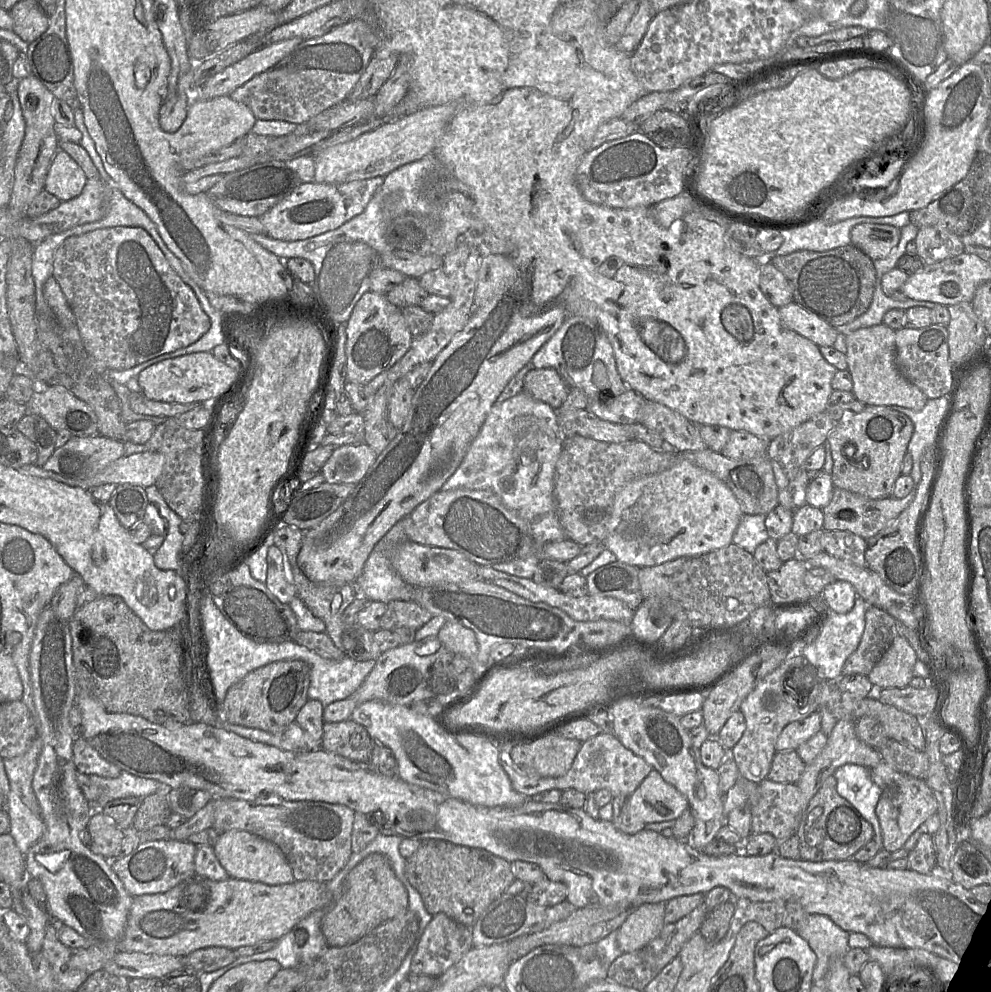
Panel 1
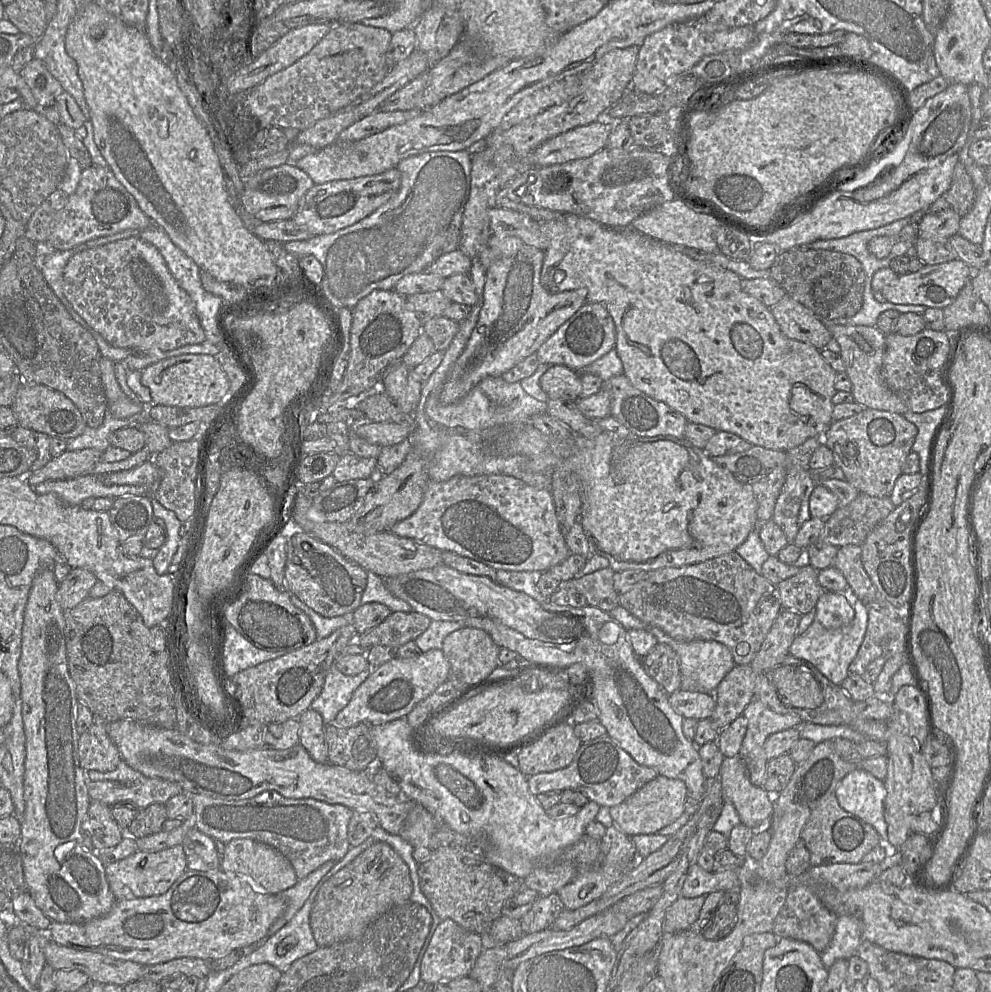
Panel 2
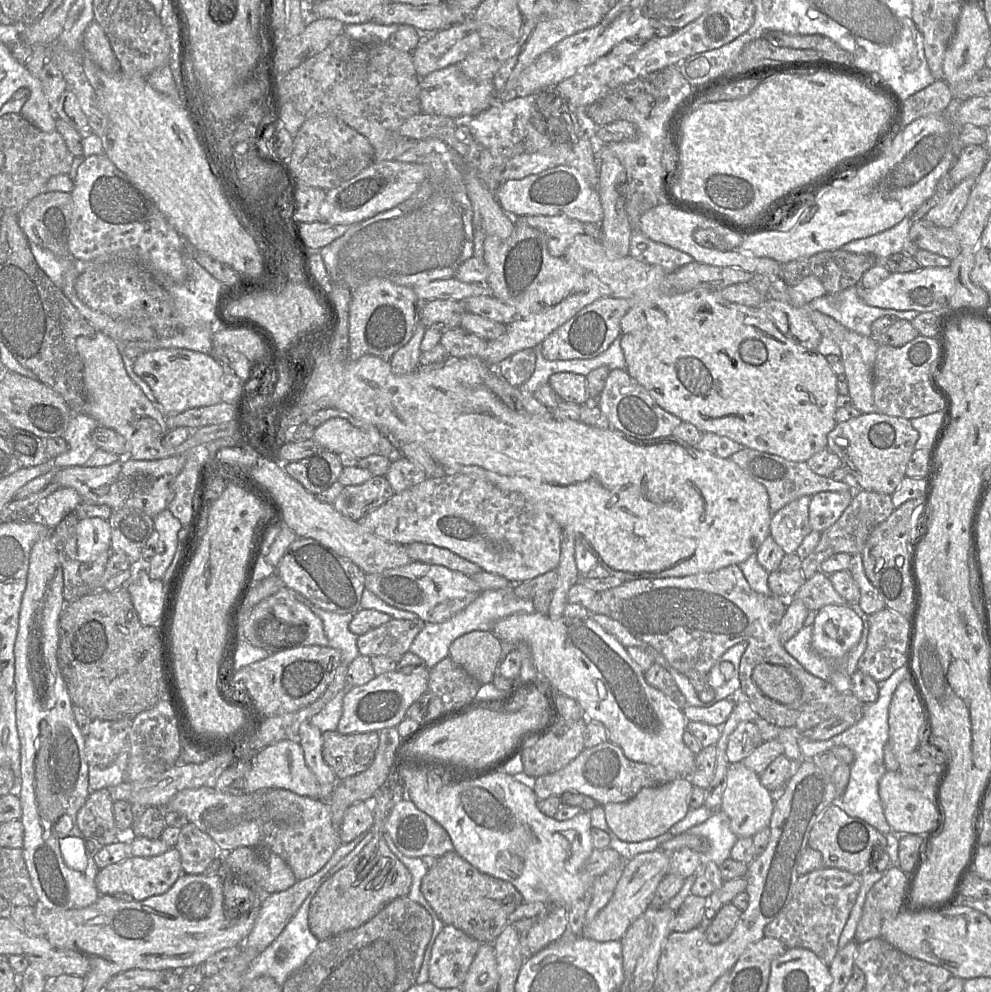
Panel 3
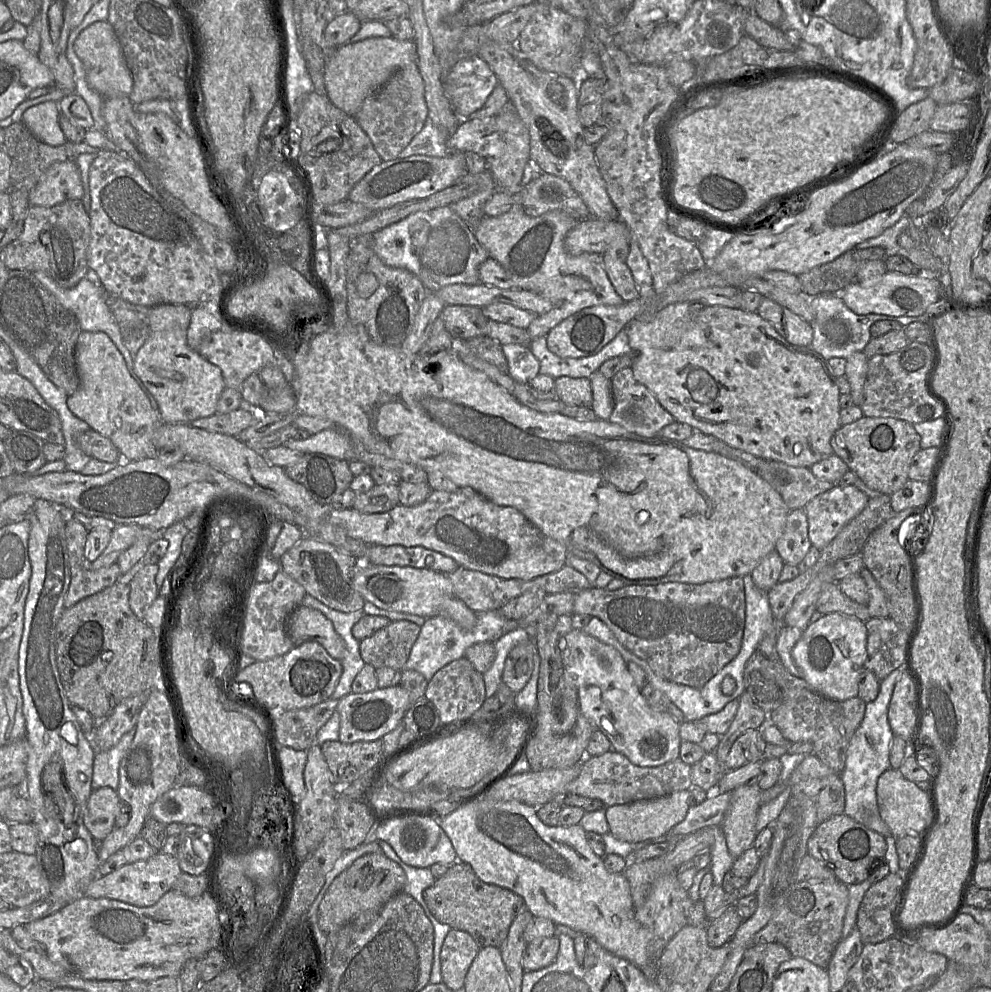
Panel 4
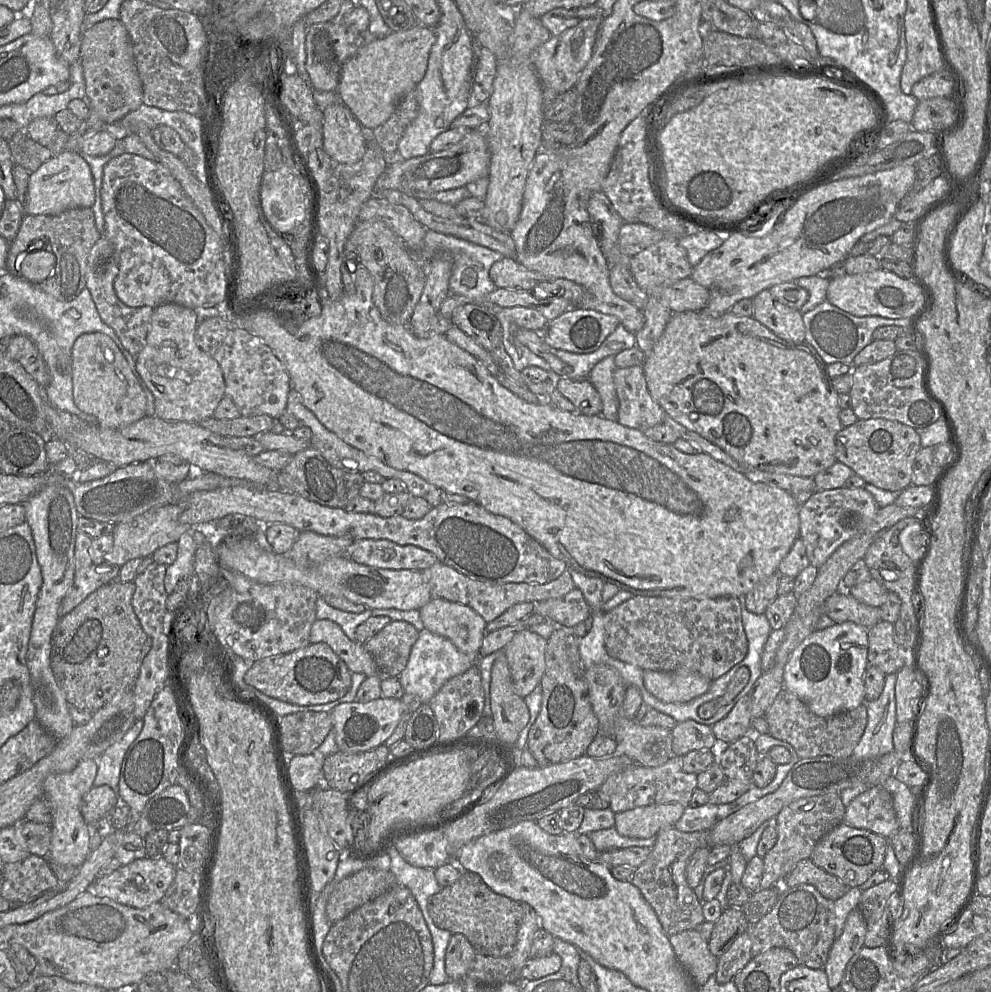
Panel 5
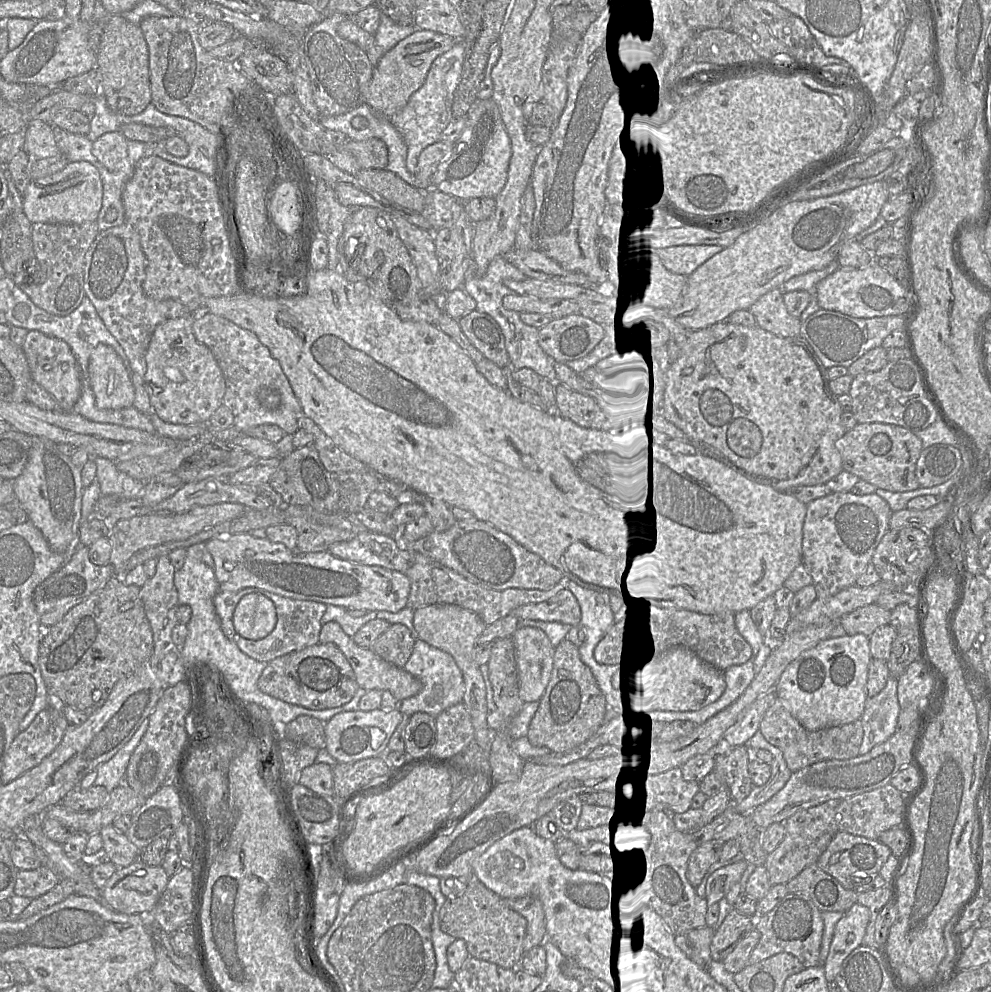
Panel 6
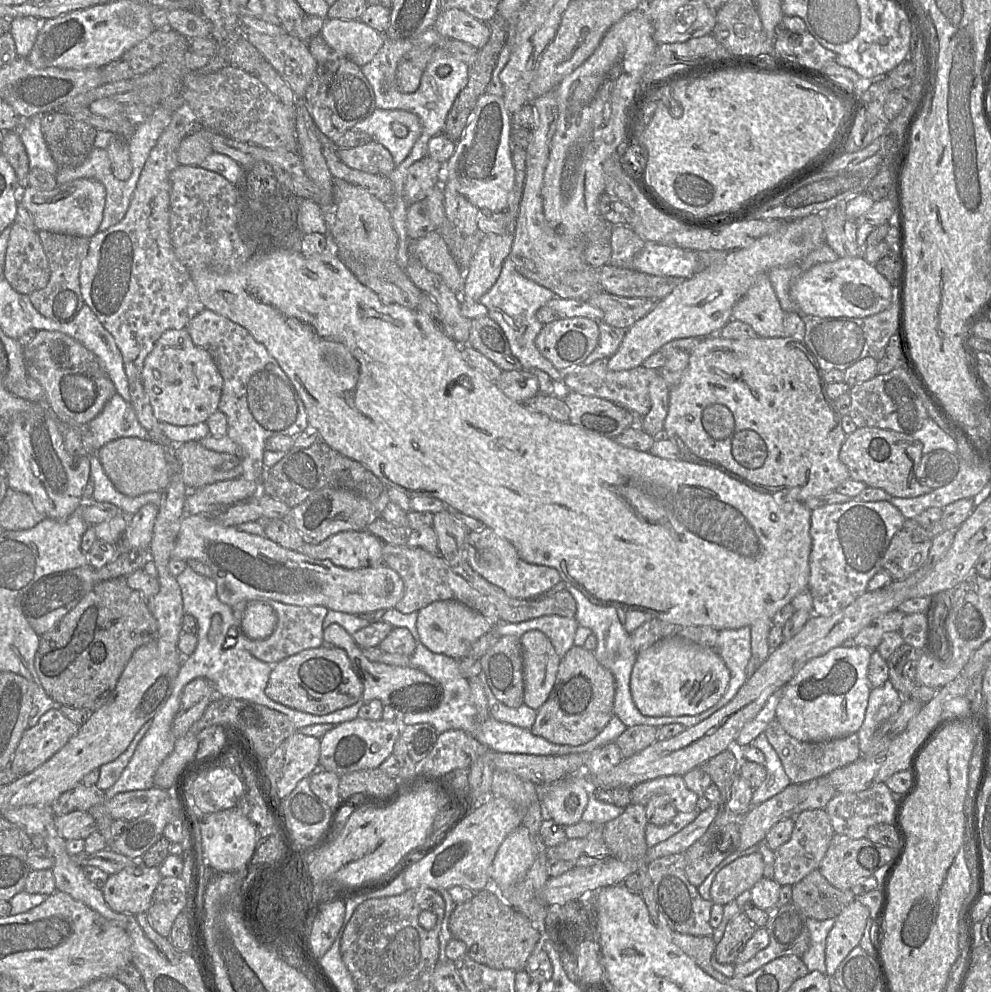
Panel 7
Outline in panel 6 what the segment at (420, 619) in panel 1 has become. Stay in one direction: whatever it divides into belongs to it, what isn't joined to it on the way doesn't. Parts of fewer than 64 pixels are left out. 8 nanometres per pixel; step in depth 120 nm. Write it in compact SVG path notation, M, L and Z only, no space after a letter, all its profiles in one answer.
M392 624L372 644L371 649L383 660L403 668L414 649L415 640L403 624Z

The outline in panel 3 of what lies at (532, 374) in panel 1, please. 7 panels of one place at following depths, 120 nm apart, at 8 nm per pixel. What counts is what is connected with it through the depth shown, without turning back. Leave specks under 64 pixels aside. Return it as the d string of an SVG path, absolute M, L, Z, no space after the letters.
M570 372L556 373L549 377L548 384L564 402L579 405L591 402L583 375Z

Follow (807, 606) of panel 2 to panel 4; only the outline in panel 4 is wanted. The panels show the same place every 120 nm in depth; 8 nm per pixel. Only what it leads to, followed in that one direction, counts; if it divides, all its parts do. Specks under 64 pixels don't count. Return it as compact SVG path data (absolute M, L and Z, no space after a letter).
M838 582L825 585L817 601L816 611L823 615L838 612L855 616L863 622L871 618L867 605L859 604L844 595L838 586Z

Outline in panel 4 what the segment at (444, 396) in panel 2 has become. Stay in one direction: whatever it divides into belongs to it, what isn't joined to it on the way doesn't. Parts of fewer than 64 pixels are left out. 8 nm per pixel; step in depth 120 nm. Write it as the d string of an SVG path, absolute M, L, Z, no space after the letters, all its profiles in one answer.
M516 204L502 215L484 216L474 228L474 235L489 258L499 262L511 278L513 290L531 291L552 303L553 308L537 315L526 329L531 340L546 337L560 322L585 308L624 303L609 281L602 255L583 253L575 256L566 251L565 238L579 222L560 210L531 217Z

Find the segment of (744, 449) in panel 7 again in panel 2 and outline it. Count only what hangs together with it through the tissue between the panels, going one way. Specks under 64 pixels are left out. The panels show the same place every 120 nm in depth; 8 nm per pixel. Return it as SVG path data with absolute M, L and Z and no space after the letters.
M563 214L560 218L544 223L544 233L548 237L548 247L544 250L544 260L540 273L540 283L541 285L549 292L552 293L561 293L564 291L571 291L577 289L585 289L587 291L587 302L590 303L601 303L603 304L609 311L613 322L615 324L616 330L616 340L615 340L615 350L617 352L618 357L620 358L623 364L623 373L630 383L638 390L643 392L644 394L650 396L651 398L661 401L668 405L670 408L674 409L677 412L680 412L688 422L703 424L713 428L716 431L725 431L733 433L742 439L748 441L752 446L761 446L764 448L772 449L772 450L780 450L787 452L788 450L797 447L804 443L807 439L816 436L823 436L824 432L833 422L832 420L832 412L833 412L833 402L832 398L834 394L837 392L835 390L834 384L837 372L829 365L827 361L823 359L820 354L820 351L813 347L810 344L791 339L783 335L780 331L780 327L777 324L773 314L770 311L770 308L765 306L761 301L756 299L755 297L747 294L741 288L741 277L736 273L727 270L725 268L720 267L714 263L707 263L700 260L695 260L675 249L673 249L672 244L675 243L664 243L659 240L656 240L650 236L647 236L643 233L638 232L635 229L617 229L612 227L604 226L594 220L589 218L581 217L575 214Z

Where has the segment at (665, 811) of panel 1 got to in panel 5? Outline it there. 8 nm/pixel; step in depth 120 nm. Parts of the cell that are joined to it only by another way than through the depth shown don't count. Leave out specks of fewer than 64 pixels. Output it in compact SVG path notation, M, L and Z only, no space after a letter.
M678 802L637 807L615 814L615 828L622 836L636 839L654 837L662 829L674 826L685 807Z

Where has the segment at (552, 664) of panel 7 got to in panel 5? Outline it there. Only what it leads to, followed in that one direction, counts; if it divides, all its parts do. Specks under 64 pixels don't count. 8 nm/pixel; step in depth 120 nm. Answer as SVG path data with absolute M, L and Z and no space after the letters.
M529 629L517 633L505 646L515 693L525 698L541 683L547 640Z

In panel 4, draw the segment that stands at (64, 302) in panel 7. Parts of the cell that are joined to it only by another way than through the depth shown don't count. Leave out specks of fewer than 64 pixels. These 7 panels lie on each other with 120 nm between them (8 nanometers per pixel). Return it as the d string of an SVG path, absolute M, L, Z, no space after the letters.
M67 200L51 207L31 205L22 233L5 247L1 259L10 269L43 271L59 286L72 288L86 277L89 271L87 254L90 239L89 212L82 200Z

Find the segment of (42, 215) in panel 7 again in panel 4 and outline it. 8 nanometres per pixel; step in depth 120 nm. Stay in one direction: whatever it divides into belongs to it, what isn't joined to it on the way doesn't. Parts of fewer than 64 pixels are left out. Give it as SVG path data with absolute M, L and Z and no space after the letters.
M75 159L56 162L29 193L30 206L51 207L67 200L82 200L83 184Z

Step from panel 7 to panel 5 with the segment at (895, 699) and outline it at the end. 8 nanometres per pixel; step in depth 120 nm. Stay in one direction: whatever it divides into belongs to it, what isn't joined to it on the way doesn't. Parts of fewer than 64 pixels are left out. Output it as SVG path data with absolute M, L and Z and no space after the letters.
M897 673L885 676L885 685L879 698L865 700L867 724L861 739L852 752L856 759L870 759L893 751L893 731L896 721L895 684Z

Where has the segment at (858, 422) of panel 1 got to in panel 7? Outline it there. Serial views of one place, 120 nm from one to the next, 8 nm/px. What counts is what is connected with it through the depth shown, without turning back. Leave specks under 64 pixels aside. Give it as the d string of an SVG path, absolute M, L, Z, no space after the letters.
M858 427L847 435L839 459L848 468L851 479L883 489L891 496L913 498L933 490L919 483L916 478L916 469L923 455L922 448L922 442L911 434L876 427Z

